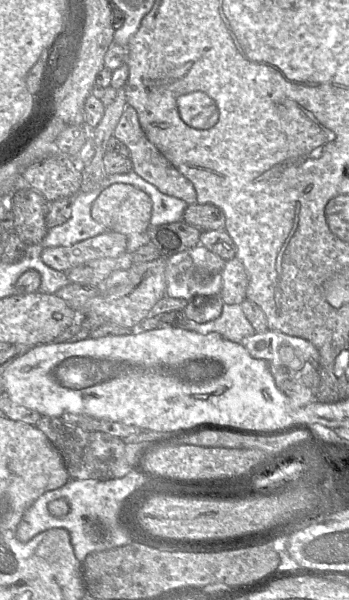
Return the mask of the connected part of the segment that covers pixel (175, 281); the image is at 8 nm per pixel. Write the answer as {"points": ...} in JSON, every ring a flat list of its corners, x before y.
{"points":[[201,244,166,258,166,296,191,300,197,295,220,294,226,260]]}

